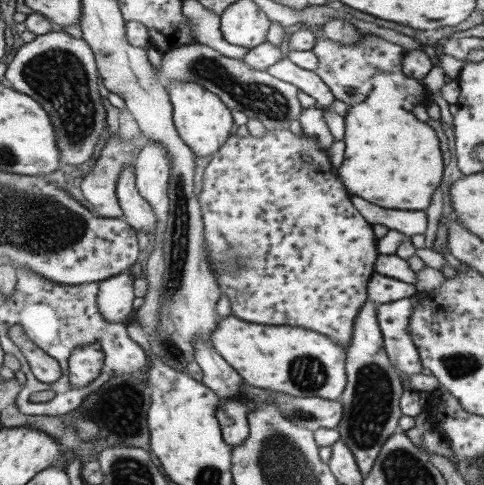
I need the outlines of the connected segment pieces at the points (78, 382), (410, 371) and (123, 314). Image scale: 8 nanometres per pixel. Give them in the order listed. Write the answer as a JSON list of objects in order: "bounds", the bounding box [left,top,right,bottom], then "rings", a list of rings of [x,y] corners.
[{"bounds":[69,344,106,388],"rings":[[[86,344],[73,351],[69,363],[69,377],[73,387],[83,388],[91,385],[105,370],[106,354],[102,344]]]},{"bounds":[376,297,422,379],"rings":[[[410,297],[376,306],[376,319],[387,360],[405,379],[420,374],[422,369],[417,349],[406,332],[407,321],[413,314],[412,306]]]},{"bounds":[97,270,137,324],"rings":[[[127,270],[99,283],[97,304],[109,322],[127,324],[133,320],[133,314],[137,312],[133,308],[133,300],[137,298],[133,286],[136,275],[136,271]]]}]

